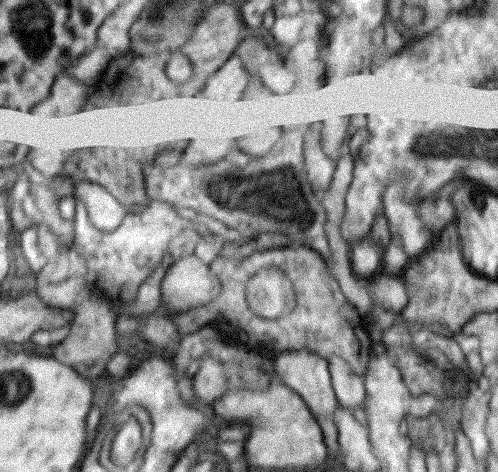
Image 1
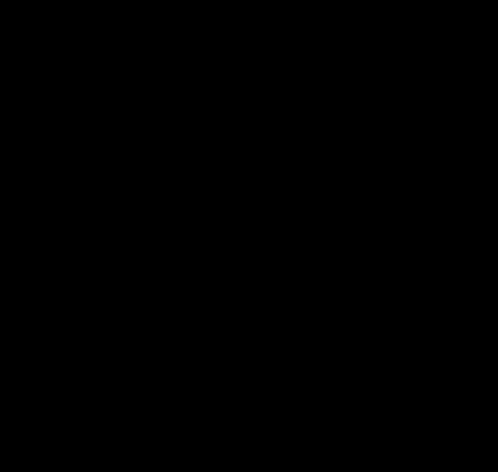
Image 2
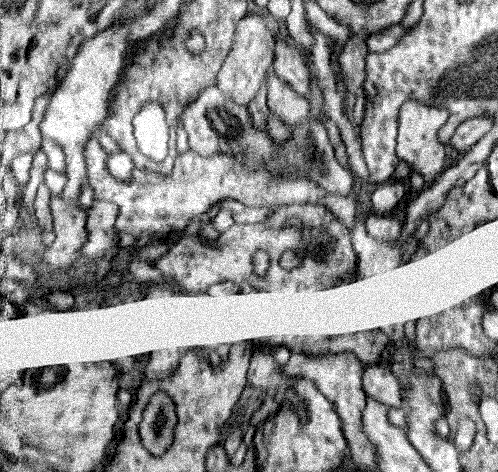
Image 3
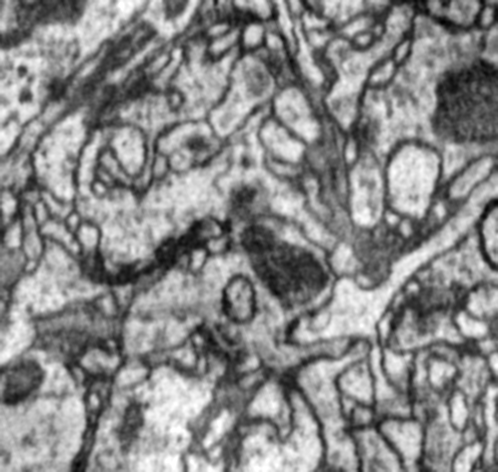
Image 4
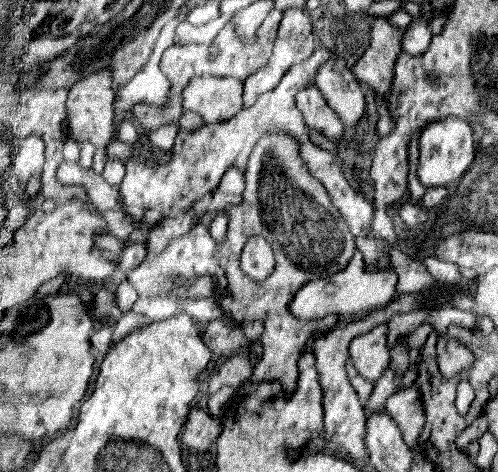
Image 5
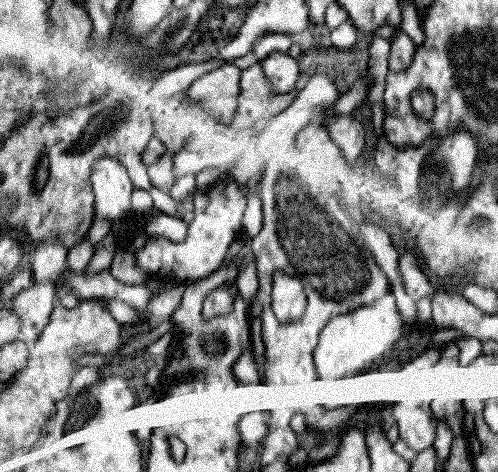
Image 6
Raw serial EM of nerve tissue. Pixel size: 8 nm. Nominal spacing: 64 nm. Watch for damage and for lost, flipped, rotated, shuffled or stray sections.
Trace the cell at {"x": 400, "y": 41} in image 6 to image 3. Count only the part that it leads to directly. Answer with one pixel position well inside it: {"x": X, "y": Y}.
{"x": 378, "y": 42}

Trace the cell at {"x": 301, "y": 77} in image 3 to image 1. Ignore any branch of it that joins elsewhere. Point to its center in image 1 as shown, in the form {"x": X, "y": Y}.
{"x": 264, "y": 65}

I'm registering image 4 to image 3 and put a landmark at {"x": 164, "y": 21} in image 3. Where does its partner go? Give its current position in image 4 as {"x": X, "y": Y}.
{"x": 149, "y": 59}

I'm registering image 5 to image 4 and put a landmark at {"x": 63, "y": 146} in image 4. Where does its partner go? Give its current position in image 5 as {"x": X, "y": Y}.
{"x": 96, "y": 88}

